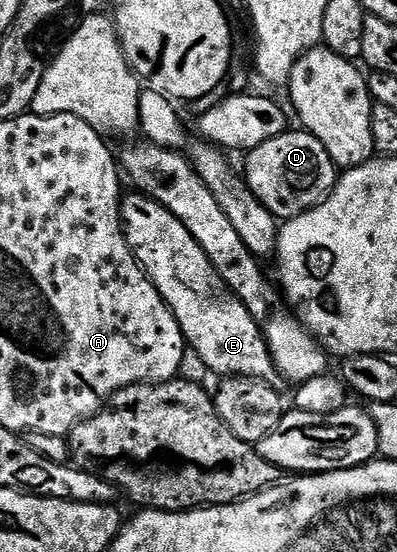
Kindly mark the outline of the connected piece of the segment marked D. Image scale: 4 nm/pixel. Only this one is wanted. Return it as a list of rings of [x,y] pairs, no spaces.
[[[287,130],[260,146],[249,149],[244,179],[246,186],[275,218],[285,222],[295,220],[308,211],[308,194],[325,200],[334,189],[340,175],[328,150],[317,138],[305,130]]]

